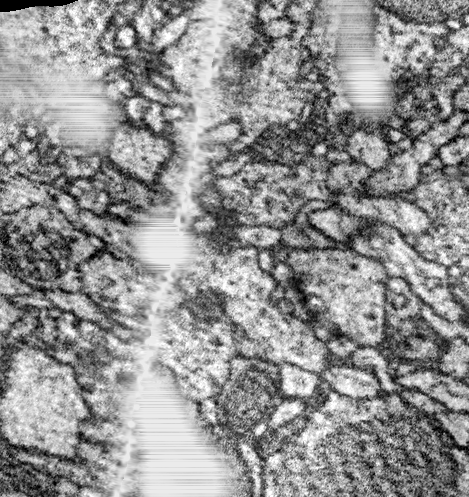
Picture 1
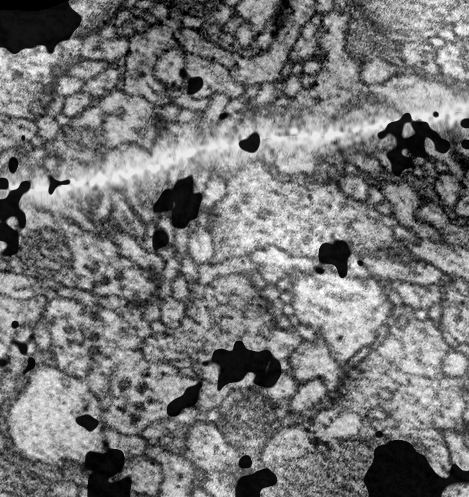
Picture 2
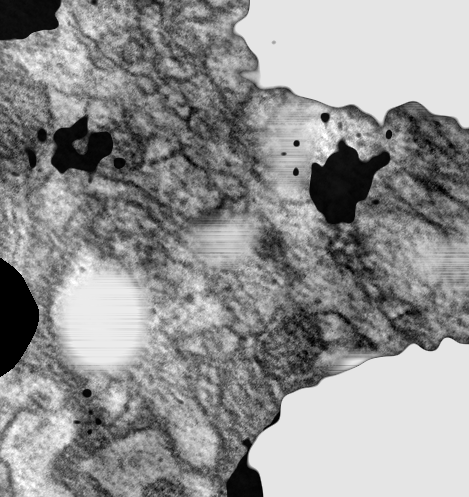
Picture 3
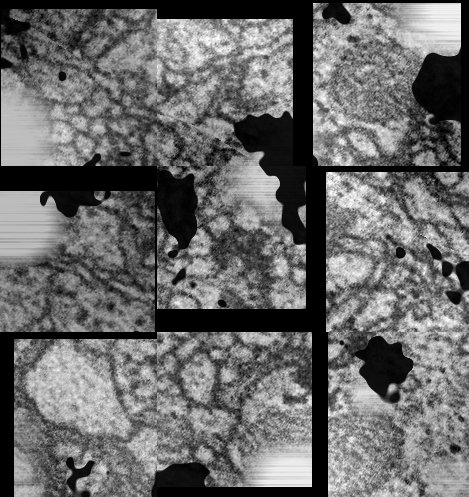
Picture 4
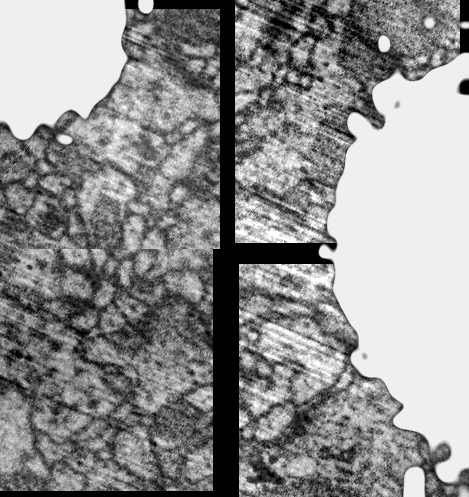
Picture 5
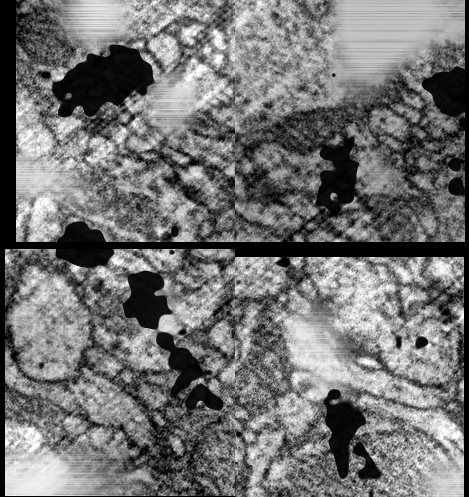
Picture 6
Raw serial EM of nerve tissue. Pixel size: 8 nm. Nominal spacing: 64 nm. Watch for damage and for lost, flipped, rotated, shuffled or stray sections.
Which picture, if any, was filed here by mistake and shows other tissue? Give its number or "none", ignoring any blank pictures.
none

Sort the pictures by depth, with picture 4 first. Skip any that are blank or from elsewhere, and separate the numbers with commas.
4, 5, 2, 3, 1, 6

